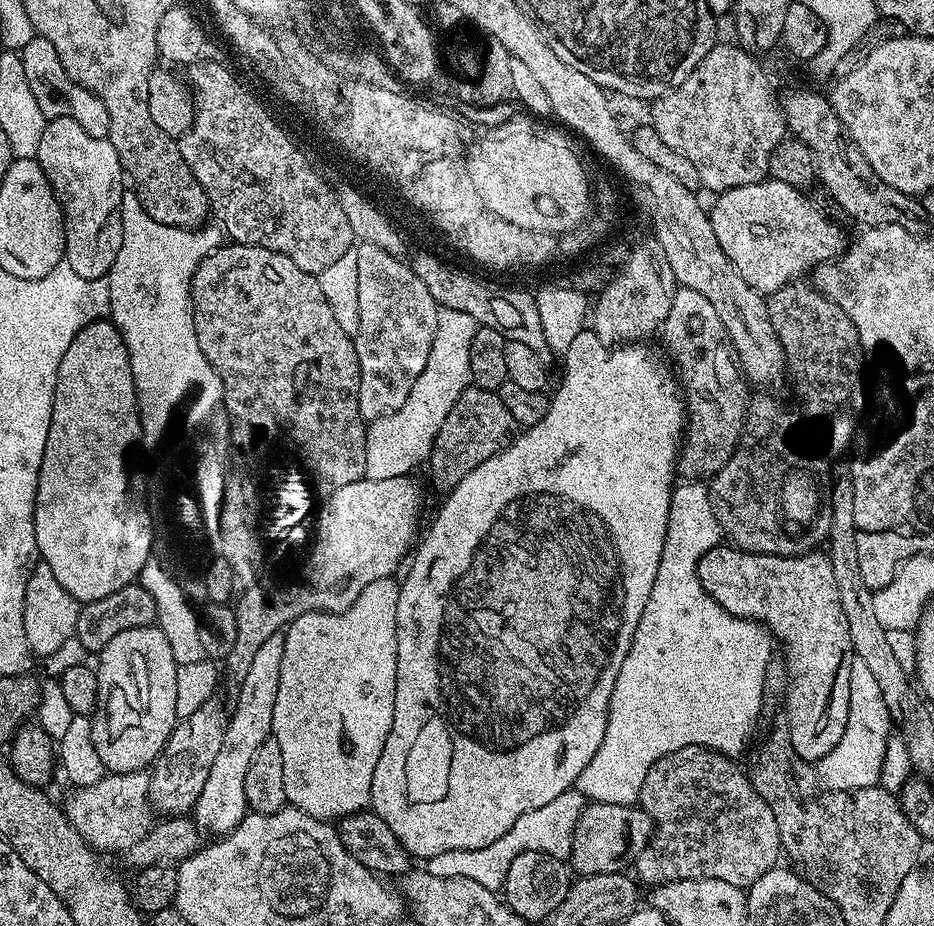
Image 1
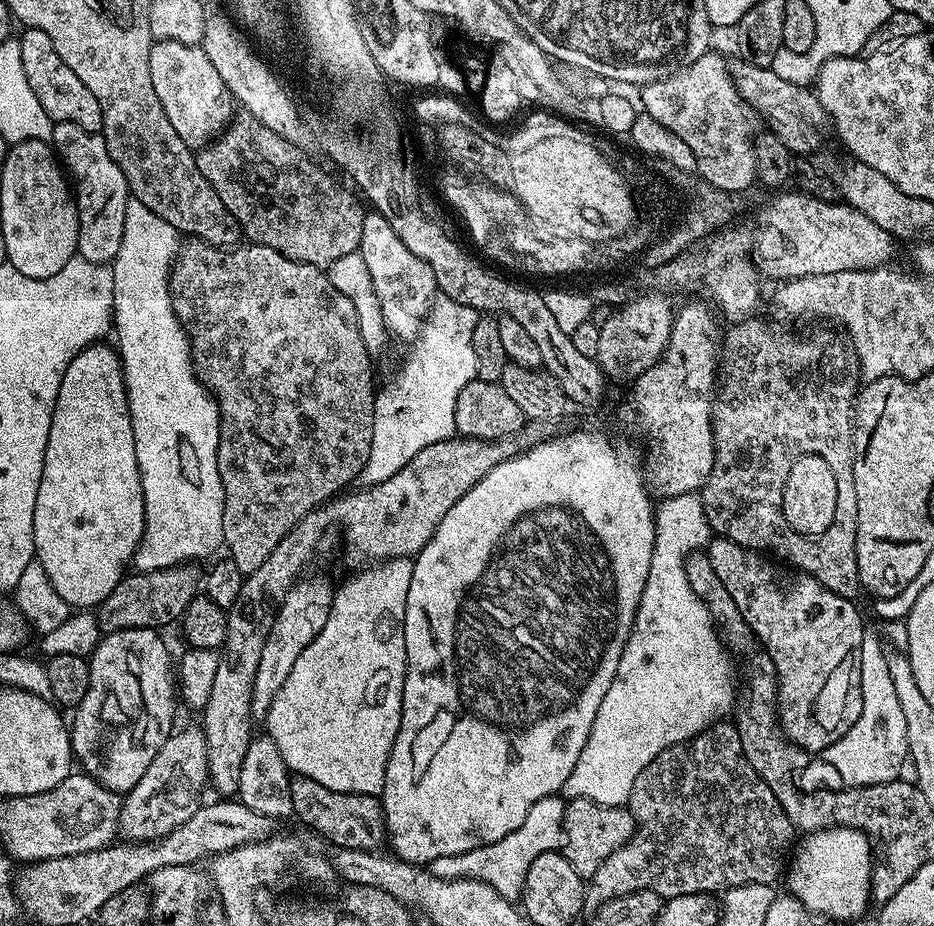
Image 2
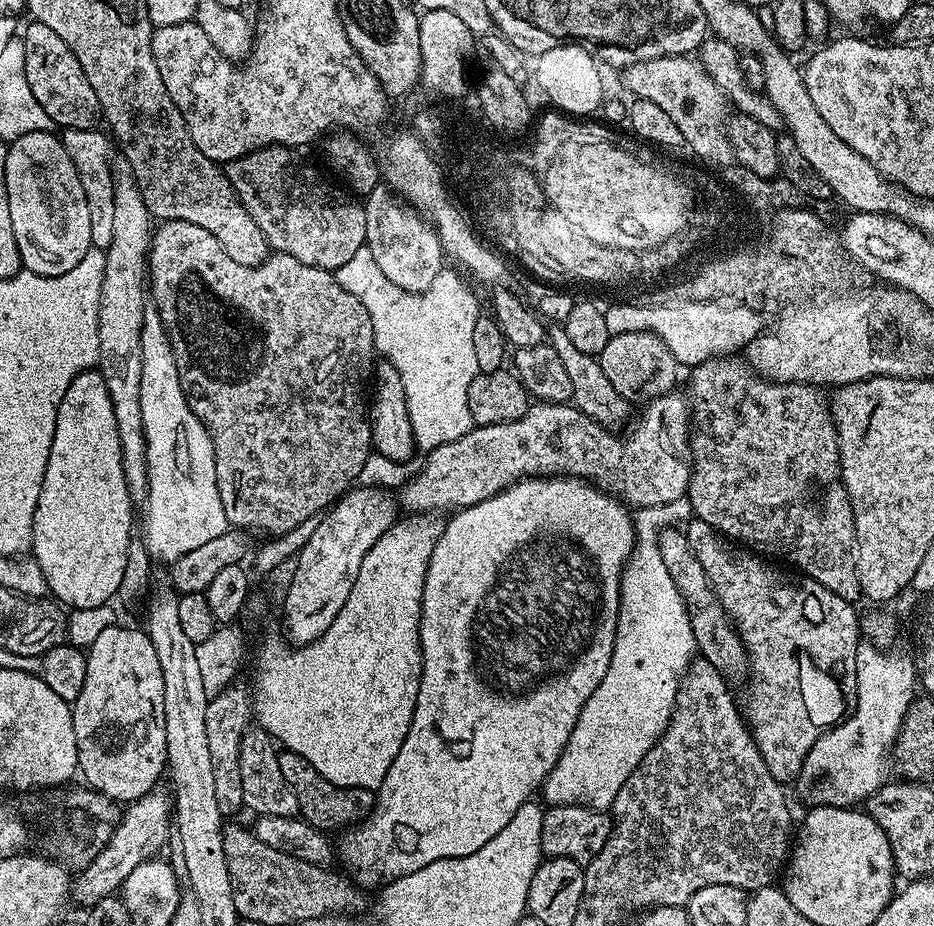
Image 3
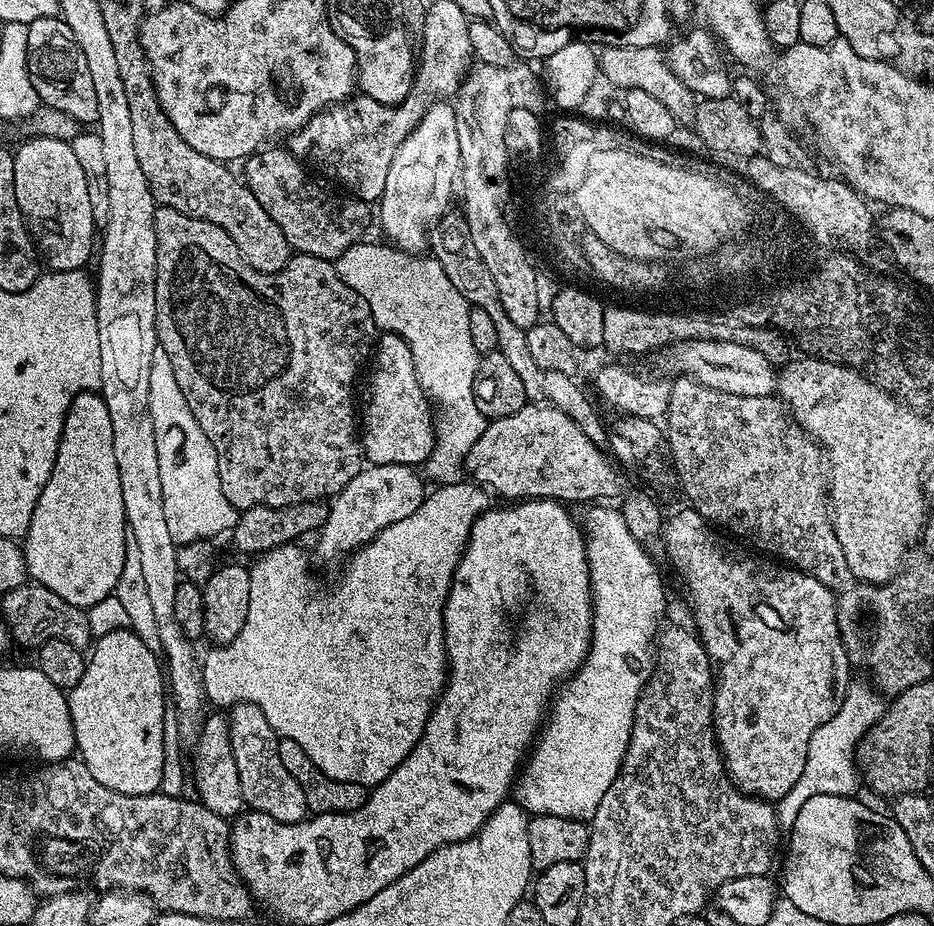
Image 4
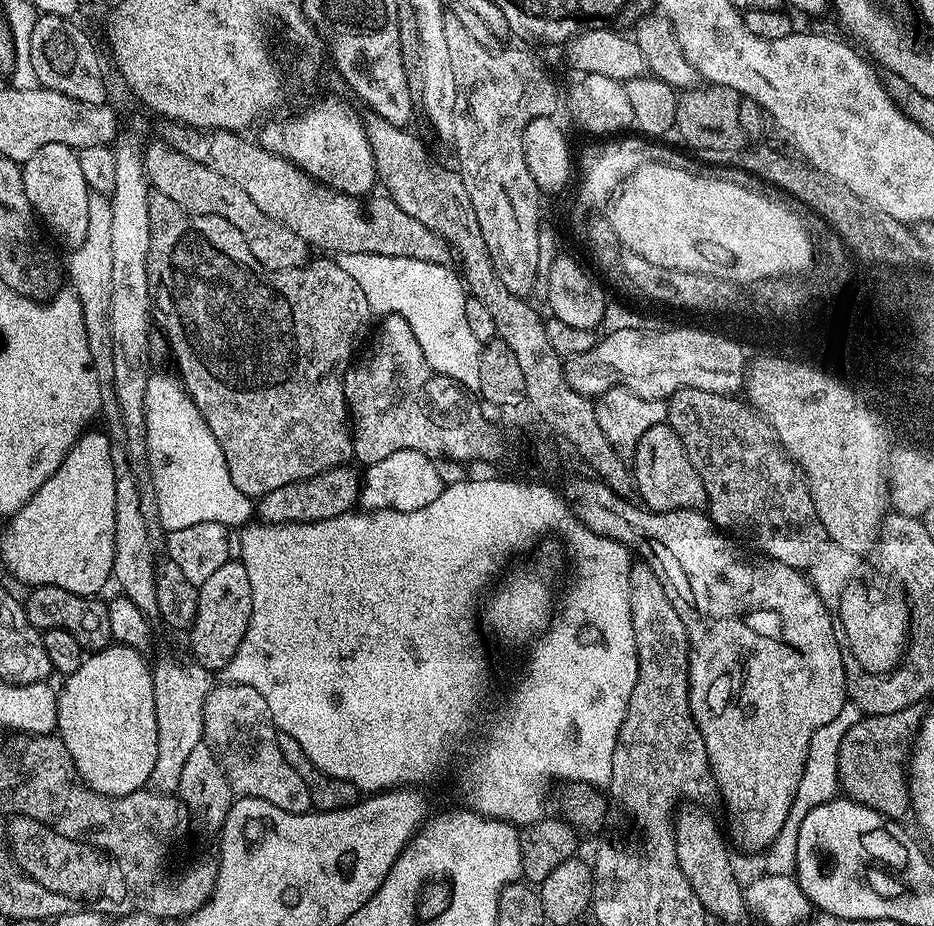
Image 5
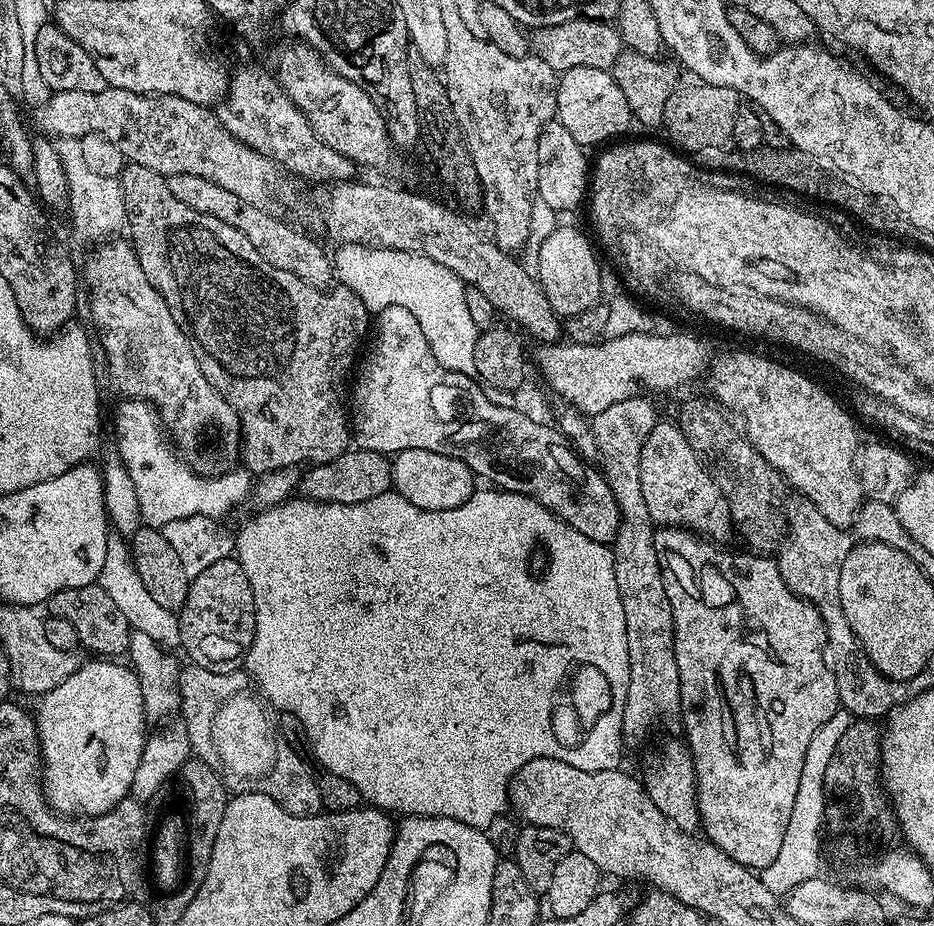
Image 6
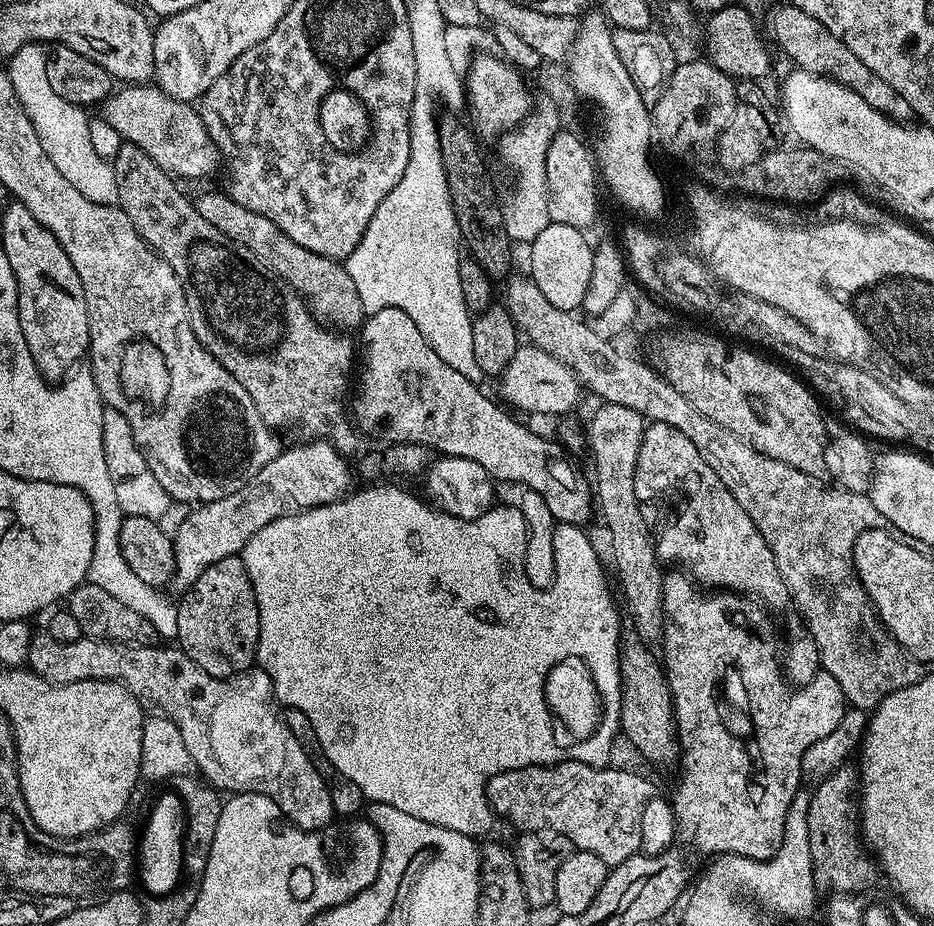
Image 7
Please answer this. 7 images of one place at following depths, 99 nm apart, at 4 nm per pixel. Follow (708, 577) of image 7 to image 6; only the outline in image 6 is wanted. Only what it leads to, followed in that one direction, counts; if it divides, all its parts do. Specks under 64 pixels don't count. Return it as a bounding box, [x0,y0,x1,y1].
[642,422,734,542]

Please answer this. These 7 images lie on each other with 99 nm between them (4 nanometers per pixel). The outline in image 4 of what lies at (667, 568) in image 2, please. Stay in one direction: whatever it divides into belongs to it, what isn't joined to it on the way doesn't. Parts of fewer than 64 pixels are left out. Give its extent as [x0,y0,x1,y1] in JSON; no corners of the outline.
[514,512,664,821]

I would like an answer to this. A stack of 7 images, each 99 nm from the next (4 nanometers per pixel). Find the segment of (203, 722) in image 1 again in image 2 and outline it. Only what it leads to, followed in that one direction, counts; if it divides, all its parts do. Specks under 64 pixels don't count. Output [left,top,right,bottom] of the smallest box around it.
[119,727,209,843]

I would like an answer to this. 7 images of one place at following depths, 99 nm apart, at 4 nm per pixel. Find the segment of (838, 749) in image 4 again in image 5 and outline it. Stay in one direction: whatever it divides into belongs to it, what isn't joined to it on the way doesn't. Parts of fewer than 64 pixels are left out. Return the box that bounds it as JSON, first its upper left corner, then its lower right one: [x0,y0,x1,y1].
[766,702,862,876]

